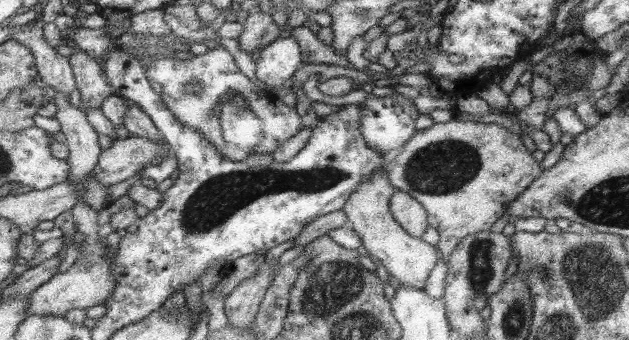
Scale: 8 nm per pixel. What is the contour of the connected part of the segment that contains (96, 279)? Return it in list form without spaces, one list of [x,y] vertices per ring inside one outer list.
[[[77,204],[71,214],[77,224],[77,231],[85,235],[85,248],[87,255],[79,257],[77,261],[63,273],[55,273],[45,284],[38,286],[31,294],[31,302],[28,304],[28,315],[37,316],[64,316],[73,308],[86,309],[90,306],[103,304],[112,295],[113,287],[116,286],[116,279],[112,274],[113,258],[116,255],[108,248],[107,242],[97,243],[99,230],[99,213],[91,209],[89,205]]]

